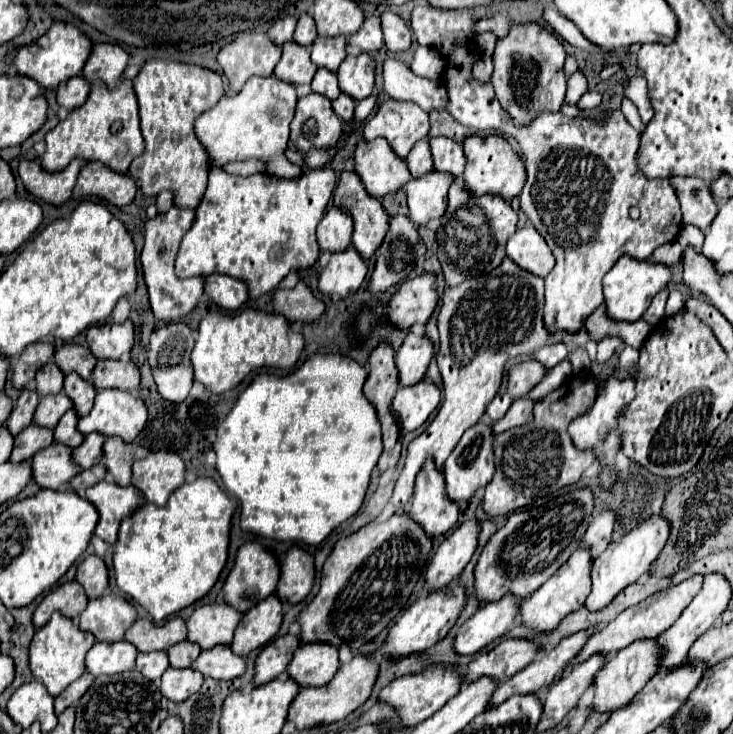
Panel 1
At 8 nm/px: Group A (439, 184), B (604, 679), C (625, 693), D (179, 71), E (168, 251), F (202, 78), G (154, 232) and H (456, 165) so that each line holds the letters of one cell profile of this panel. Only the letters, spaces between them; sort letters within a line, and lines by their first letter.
A
B C
D F
E G
H

